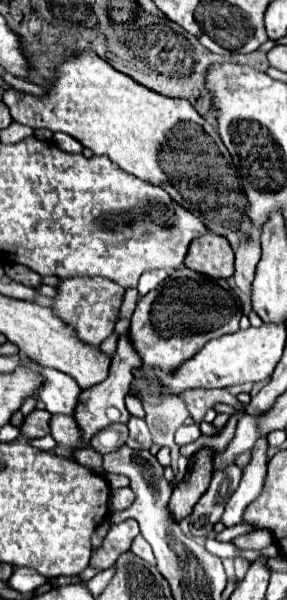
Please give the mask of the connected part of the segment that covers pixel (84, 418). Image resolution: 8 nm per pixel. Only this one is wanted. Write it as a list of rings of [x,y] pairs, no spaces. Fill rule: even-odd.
[[[120,335],[118,339],[118,349],[116,355],[112,357],[112,365],[110,365],[110,375],[106,381],[86,389],[80,393],[78,397],[78,411],[74,411],[74,421],[78,423],[78,427],[82,427],[82,435],[86,435],[86,443],[104,427],[112,425],[112,423],[126,423],[130,413],[124,407],[124,397],[130,391],[130,383],[132,383],[132,369],[140,367],[142,359],[140,355],[134,351],[128,335]]]

